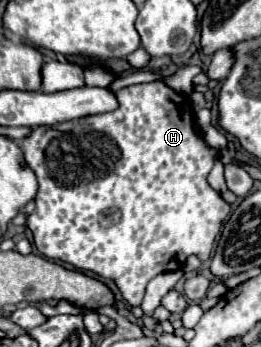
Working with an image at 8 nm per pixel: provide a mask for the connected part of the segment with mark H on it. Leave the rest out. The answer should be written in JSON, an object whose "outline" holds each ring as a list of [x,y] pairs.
{"outline":[[[157,81],[157,83],[125,87],[125,89],[117,91],[117,99],[119,99],[119,109],[115,109],[111,113],[79,117],[79,119],[57,123],[53,127],[33,127],[31,133],[21,141],[23,159],[35,171],[37,185],[39,185],[37,197],[35,197],[35,211],[31,215],[27,215],[27,227],[33,231],[35,247],[39,249],[41,255],[45,255],[49,259],[55,259],[55,261],[69,263],[69,265],[73,265],[77,269],[83,269],[83,271],[99,273],[101,277],[109,277],[117,283],[123,297],[131,305],[141,305],[143,295],[145,295],[145,287],[155,275],[165,273],[165,271],[181,269],[189,255],[197,255],[201,261],[207,261],[211,257],[215,237],[221,229],[223,219],[227,219],[227,215],[231,211],[231,205],[207,183],[209,171],[211,171],[213,163],[217,161],[219,151],[209,147],[205,143],[205,139],[199,135],[189,95],[183,95],[183,93],[171,89],[169,85],[165,85],[163,81]]]}

